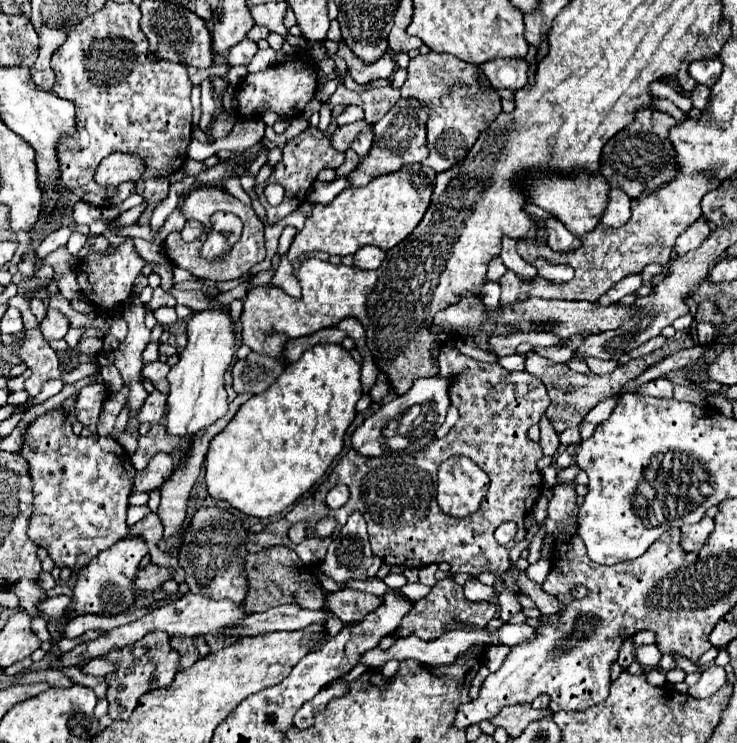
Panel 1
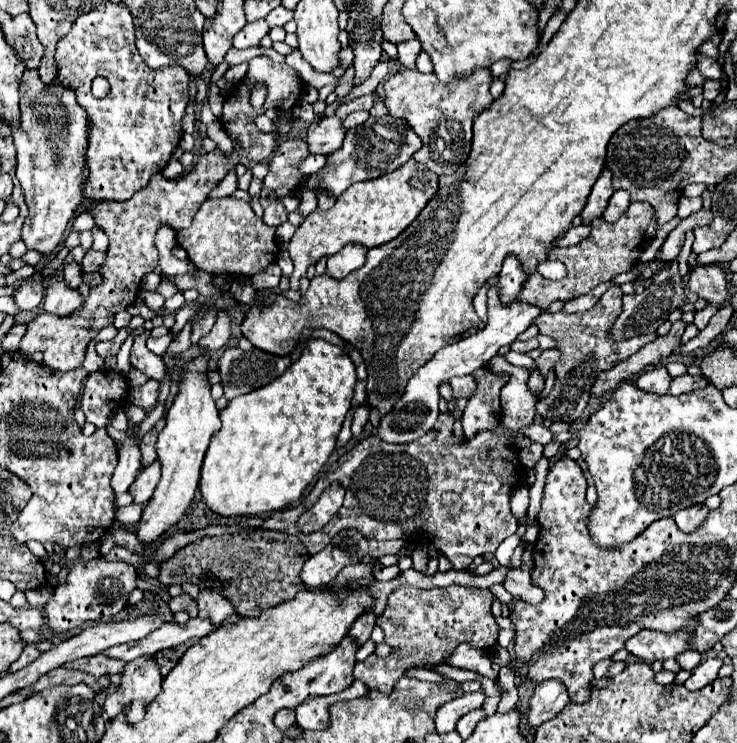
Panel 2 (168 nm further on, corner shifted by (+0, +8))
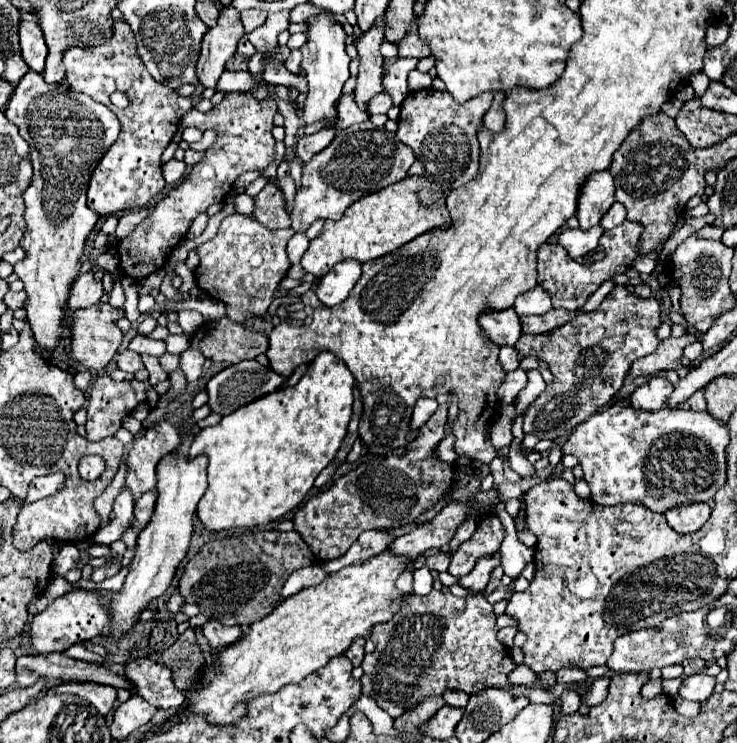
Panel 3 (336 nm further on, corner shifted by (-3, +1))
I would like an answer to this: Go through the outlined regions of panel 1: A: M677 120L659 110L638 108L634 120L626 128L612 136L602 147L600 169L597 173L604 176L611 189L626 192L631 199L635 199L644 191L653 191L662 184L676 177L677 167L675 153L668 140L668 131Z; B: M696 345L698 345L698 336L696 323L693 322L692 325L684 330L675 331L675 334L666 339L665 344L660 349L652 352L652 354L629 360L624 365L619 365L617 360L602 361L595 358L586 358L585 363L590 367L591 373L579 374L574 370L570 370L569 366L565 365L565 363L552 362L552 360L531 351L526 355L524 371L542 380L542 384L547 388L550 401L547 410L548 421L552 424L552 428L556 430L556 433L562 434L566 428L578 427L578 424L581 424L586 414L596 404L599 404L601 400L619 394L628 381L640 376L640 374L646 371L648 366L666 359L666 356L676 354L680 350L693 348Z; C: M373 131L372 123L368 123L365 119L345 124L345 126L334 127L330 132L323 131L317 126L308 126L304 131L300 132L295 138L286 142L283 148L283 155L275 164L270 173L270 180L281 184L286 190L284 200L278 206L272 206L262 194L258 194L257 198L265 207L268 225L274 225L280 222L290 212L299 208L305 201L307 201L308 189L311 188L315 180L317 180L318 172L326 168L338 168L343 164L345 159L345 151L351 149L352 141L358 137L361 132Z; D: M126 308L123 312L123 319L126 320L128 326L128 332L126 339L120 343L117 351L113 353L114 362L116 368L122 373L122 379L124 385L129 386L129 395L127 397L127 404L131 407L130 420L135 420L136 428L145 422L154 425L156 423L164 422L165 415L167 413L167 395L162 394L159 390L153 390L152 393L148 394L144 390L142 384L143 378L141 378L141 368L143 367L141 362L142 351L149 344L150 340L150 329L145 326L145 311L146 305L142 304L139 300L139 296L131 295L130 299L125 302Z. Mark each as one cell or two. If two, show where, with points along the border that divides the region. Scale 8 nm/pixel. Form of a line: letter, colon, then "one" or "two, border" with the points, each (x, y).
A: one
B: two, border (618, 365), (605, 374), (591, 373)
C: two, border (328, 132), (328, 139), (331, 144), (337, 150), (344, 152)
D: two, border (148, 394), (145, 397), (144, 403), (134, 415), (135, 419)

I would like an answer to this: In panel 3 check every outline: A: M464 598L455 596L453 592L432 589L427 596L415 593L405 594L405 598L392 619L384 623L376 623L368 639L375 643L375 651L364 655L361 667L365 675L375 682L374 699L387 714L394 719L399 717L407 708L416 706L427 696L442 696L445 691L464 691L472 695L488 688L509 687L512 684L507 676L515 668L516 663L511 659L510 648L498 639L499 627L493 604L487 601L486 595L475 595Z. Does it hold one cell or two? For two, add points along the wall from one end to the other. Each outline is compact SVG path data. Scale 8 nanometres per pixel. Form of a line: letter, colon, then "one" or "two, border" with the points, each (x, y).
A: one

